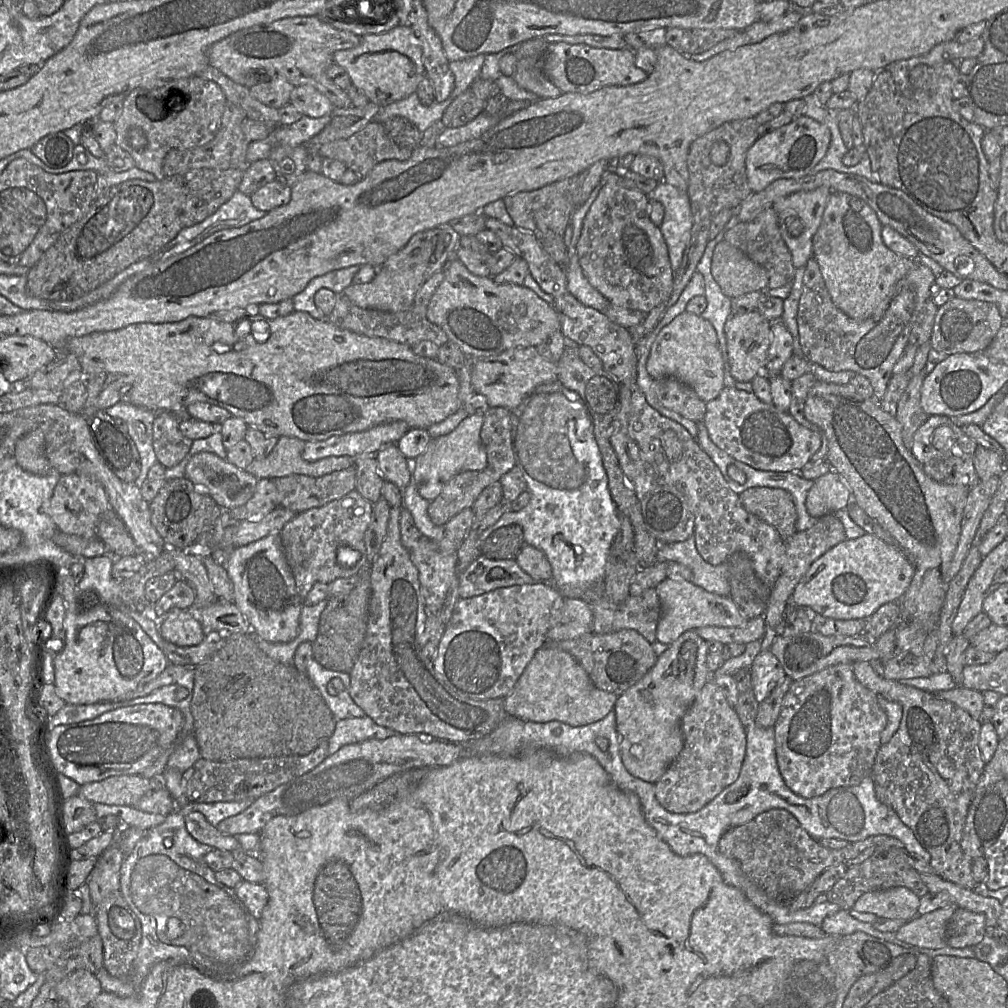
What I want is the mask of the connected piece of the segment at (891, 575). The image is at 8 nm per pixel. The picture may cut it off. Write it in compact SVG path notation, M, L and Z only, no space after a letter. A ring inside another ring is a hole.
M865 533L855 539L845 539L815 560L791 595L792 605L809 609L827 618L837 620L868 619L883 604L900 601L909 587L915 567L901 549L879 537Z

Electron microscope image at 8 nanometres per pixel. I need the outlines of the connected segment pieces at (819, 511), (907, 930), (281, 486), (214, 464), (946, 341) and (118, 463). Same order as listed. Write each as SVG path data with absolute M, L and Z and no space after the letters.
M834 470L814 480L806 497L806 508L814 518L847 508L852 493L842 477Z
M957 904L939 908L916 916L902 925L895 933L897 939L923 948L939 949L947 946L946 925Z
M351 465L320 477L291 474L272 479L279 493L279 506L300 513L323 506L355 490L356 467Z
M212 452L194 454L185 467L185 477L210 495L224 510L244 505L253 495L258 478Z
M956 296L938 307L929 342L946 355L983 352L1003 325L998 307L992 302L965 300Z
M96 410L86 418L92 441L102 459L122 481L134 482L140 473L140 456L128 435L126 423L117 424L104 410Z

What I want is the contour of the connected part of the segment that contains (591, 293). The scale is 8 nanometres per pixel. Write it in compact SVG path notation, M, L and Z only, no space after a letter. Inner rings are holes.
M575 246L568 247L568 265L565 267L568 291L583 305L606 313L610 302L584 276Z

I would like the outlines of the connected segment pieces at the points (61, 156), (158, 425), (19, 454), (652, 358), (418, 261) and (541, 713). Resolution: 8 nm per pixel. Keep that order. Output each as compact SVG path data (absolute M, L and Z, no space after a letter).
M57 132L43 137L29 150L47 167L58 169L71 161L74 147L63 132Z
M158 412L152 424L152 445L158 461L171 468L189 452L191 439L179 429L181 419L174 412Z
M41 430L31 431L18 439L15 458L23 470L38 476L55 471L46 456L45 437Z
M687 311L676 316L658 334L647 361L653 379L673 377L691 387L706 403L714 400L724 386L724 362L713 325Z
M449 224L418 232L401 250L387 258L378 268L372 281L364 284L351 284L342 293L360 308L392 313L407 310L422 285L433 274L444 270L452 254L460 247L460 238L461 235Z
M545 643L536 651L512 692L504 698L504 707L508 716L523 721L559 721L579 727L604 719L614 709L617 698L613 693L596 688L573 656Z

